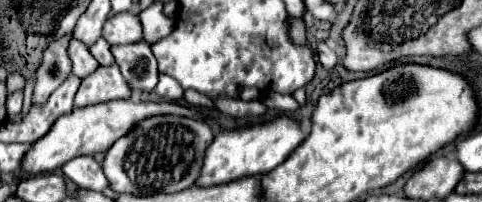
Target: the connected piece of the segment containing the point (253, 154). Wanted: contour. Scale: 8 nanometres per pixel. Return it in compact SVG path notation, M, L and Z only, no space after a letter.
M287 116L275 118L273 122L259 124L259 126L219 132L209 144L209 150L205 152L203 170L195 186L215 186L215 184L227 184L247 176L263 176L271 172L275 166L279 166L281 162L285 162L287 156L305 140L305 136L307 134L301 132L299 122L289 120Z

